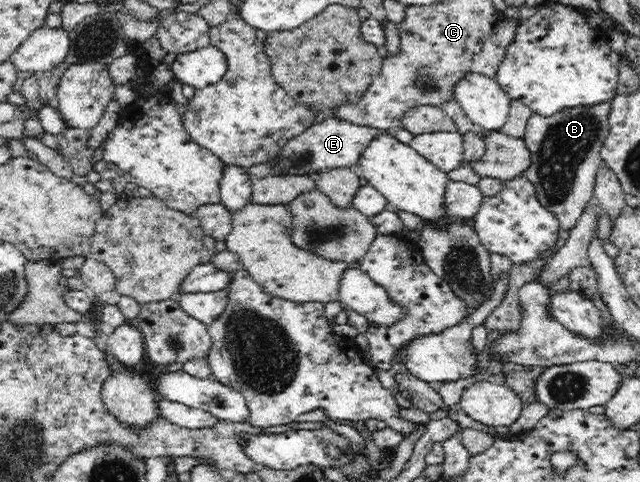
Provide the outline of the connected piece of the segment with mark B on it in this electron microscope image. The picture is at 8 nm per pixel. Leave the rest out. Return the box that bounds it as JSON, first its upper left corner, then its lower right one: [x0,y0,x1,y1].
[521,98,613,230]

